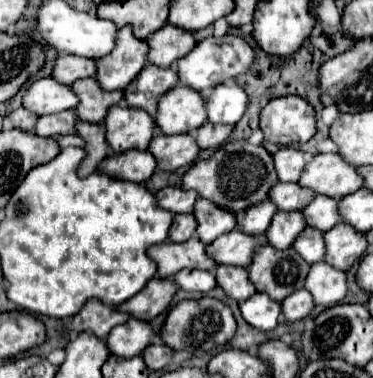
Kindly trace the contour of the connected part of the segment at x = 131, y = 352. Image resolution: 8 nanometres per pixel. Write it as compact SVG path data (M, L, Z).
M130 318L126 324L116 326L108 334L106 346L110 354L116 354L120 358L132 358L148 346L150 336L152 336L152 328L148 322Z

